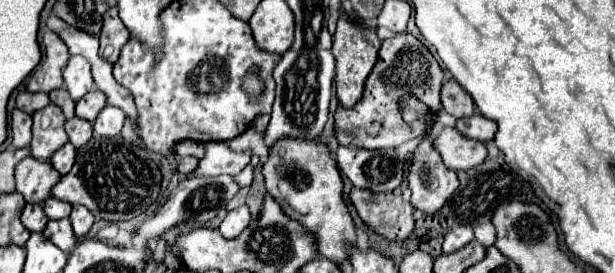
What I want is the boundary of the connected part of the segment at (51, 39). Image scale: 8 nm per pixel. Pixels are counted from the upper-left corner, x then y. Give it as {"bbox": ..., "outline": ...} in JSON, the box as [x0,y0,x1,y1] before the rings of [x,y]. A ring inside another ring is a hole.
{"bbox":[27,30,69,92],"outline":[[[51,30],[43,34],[43,46],[45,46],[45,58],[35,68],[35,72],[29,76],[27,92],[51,92],[55,88],[63,86],[63,68],[69,60],[69,50],[65,42]]]}

